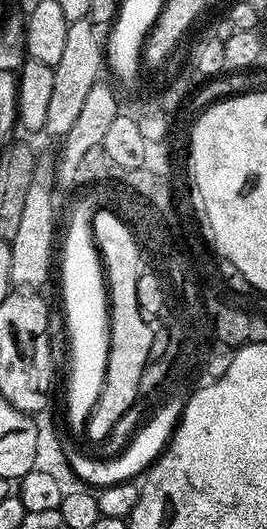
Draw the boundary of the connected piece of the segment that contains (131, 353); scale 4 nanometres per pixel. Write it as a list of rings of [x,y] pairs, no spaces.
[[[107,282],[108,308],[108,363],[104,373],[102,392],[88,413],[86,438],[100,438],[101,432],[108,430],[109,424],[115,423],[128,402],[132,402],[132,394],[136,394],[136,382],[139,381],[143,357],[148,352],[148,325],[136,311],[134,287],[130,282]]]

